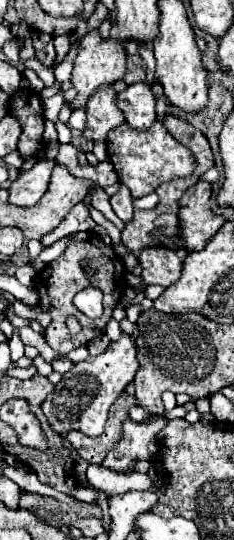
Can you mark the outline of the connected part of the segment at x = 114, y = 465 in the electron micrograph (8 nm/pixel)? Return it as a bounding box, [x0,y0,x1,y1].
[102,417,170,473]

